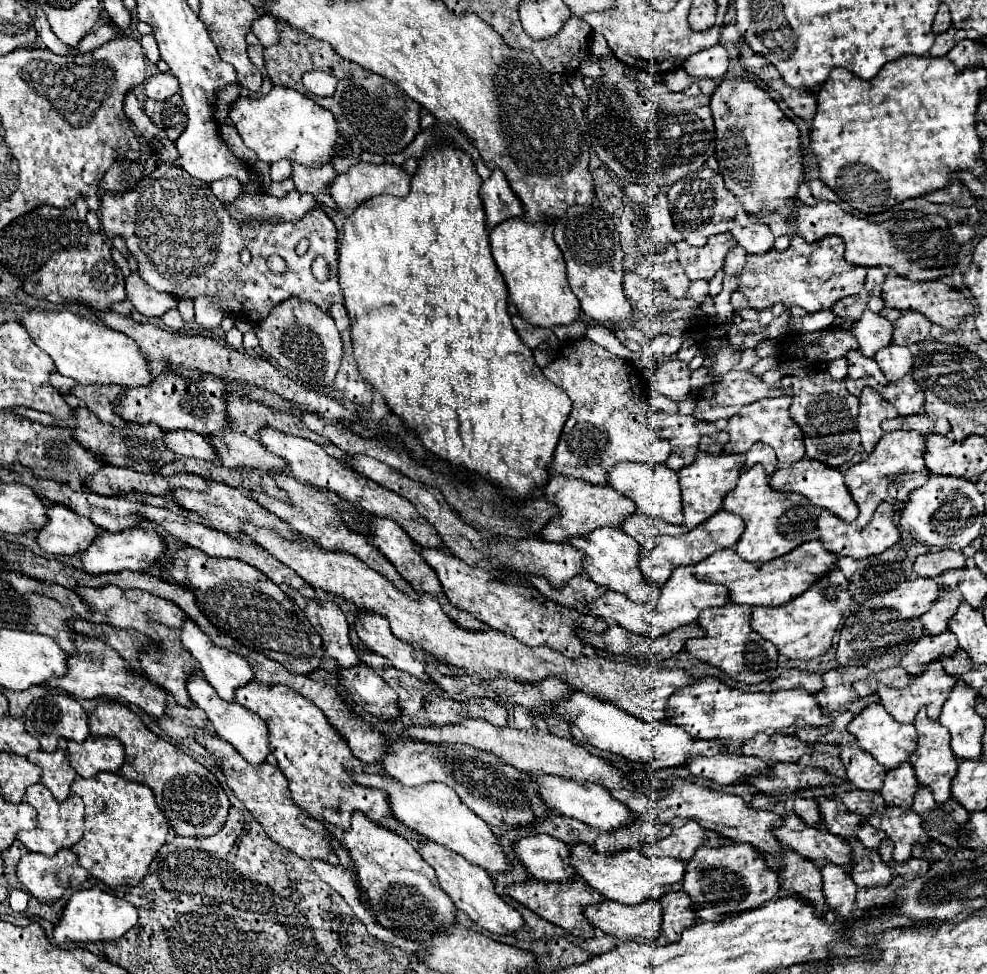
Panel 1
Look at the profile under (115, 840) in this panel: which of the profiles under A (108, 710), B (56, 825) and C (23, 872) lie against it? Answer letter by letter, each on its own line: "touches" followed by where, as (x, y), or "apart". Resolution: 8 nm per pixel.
A: touches (152, 794)
B: touches (83, 818)
C: touches (78, 861)

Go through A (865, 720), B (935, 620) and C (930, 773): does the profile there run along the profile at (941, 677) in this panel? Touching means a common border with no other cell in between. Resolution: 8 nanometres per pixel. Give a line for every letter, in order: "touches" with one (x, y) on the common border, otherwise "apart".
A: touches (892, 717)
B: apart
C: touches (927, 715)

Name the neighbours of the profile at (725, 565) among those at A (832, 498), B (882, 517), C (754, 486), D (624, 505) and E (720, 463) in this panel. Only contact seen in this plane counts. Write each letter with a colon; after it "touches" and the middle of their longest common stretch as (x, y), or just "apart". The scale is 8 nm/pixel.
A: apart
B: touches (825, 548)
C: touches (773, 558)
D: apart
E: apart

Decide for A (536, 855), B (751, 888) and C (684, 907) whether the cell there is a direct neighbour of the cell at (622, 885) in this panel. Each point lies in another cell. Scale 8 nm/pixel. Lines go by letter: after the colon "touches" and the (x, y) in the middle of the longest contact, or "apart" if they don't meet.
A: touches (570, 862)
B: touches (683, 876)
C: touches (670, 891)

